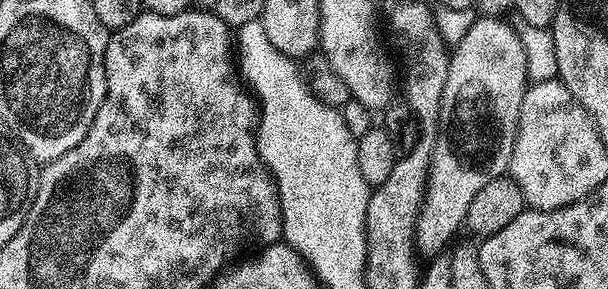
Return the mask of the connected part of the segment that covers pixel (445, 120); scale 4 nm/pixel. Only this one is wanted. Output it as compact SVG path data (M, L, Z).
M480 18L477 22L472 22L468 26L468 31L460 38L457 46L453 45L450 50L448 60L448 75L446 76L446 88L442 90L442 108L440 109L440 120L436 131L436 147L432 153L432 172L428 177L428 191L424 194L424 206L420 209L420 216L416 222L416 246L424 255L435 256L445 249L444 245L451 240L452 236L467 223L470 204L474 201L474 196L490 180L505 177L506 171L512 165L512 153L514 152L514 140L516 139L516 125L520 119L520 105L522 96L528 91L530 79L526 68L526 52L522 48L522 40L517 27L511 26L508 22L503 22L500 18Z

